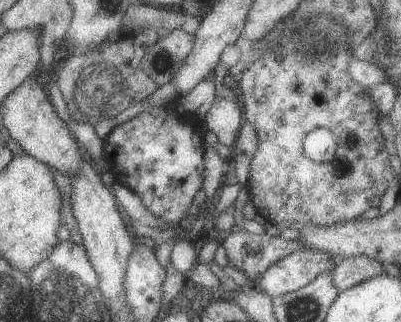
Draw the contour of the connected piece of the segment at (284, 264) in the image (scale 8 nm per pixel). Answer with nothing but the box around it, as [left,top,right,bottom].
[254,249,335,297]

